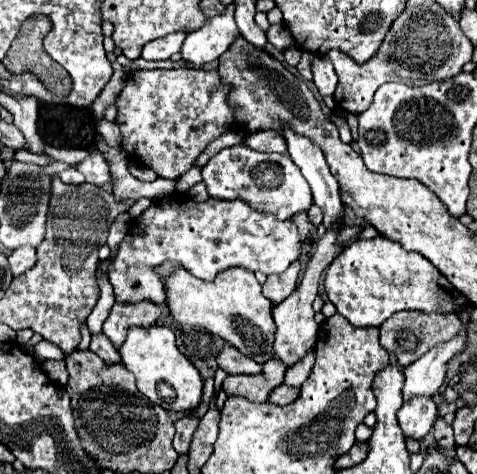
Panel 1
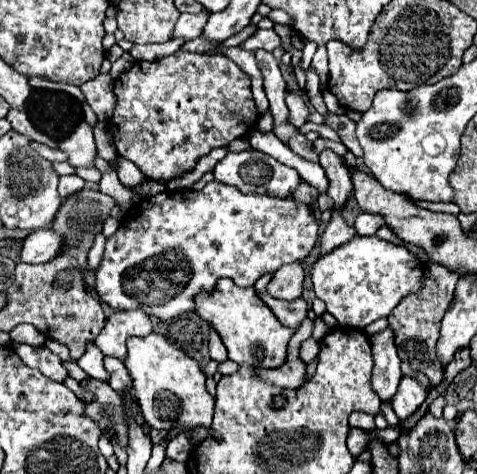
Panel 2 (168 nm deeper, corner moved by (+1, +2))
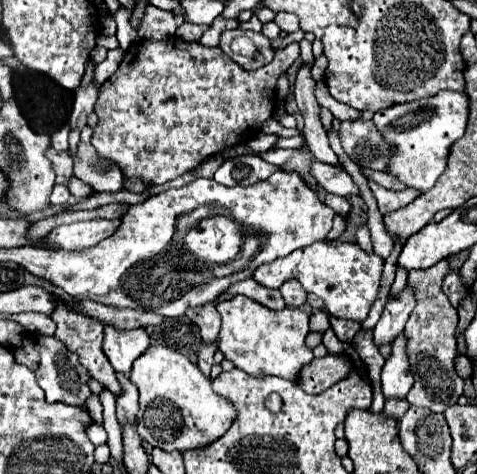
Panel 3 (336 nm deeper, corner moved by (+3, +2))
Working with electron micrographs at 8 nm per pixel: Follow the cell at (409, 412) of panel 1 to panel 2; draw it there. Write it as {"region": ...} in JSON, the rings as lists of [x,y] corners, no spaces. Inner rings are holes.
{"region":[[[403,376],[399,382],[399,388],[395,396],[391,398],[391,406],[399,420],[405,420],[411,416],[427,398],[427,390],[413,378],[413,376]]]}

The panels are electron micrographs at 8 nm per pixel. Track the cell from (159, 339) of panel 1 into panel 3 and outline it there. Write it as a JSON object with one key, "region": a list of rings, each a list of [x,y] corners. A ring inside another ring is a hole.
{"region":[[[149,346],[149,350],[133,362],[129,378],[139,390],[137,434],[151,446],[167,452],[201,448],[223,436],[235,420],[231,402],[213,392],[211,380],[201,374],[197,364],[167,346]]]}

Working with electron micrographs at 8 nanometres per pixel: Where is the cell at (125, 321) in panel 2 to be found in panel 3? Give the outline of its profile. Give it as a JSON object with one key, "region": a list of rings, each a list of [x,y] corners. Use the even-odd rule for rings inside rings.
{"region":[[[109,324],[109,326],[105,326],[103,352],[117,372],[129,374],[133,360],[139,358],[149,348],[149,342],[151,342],[151,338],[145,332],[145,328],[119,330]]]}

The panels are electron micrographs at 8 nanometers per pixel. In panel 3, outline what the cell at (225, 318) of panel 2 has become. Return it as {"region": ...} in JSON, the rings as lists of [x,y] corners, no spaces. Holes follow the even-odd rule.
{"region":[[[245,296],[215,302],[215,308],[223,320],[219,332],[219,350],[227,360],[231,360],[247,374],[273,374],[295,382],[301,366],[313,360],[313,352],[305,346],[309,332],[309,316],[301,308],[285,308],[281,312],[275,312]]]}

